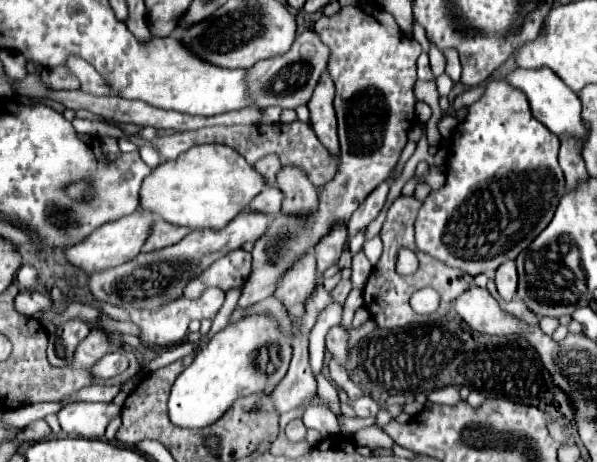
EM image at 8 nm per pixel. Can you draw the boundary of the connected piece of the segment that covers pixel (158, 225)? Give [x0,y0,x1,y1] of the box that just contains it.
[142,220,190,252]

